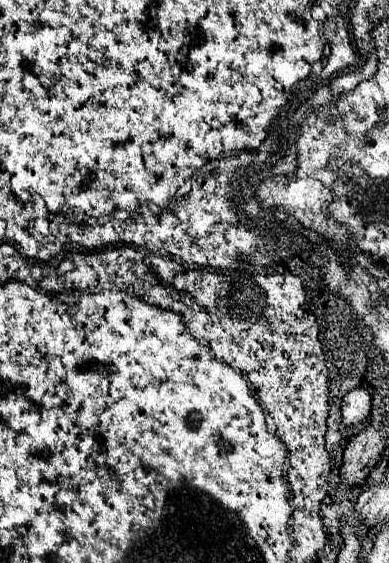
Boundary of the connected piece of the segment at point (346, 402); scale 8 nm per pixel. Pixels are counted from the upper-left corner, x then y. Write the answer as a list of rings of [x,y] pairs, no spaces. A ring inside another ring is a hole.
[[[353,388],[343,396],[343,418],[347,426],[359,426],[361,422],[367,420],[371,410],[371,396],[365,388]]]

